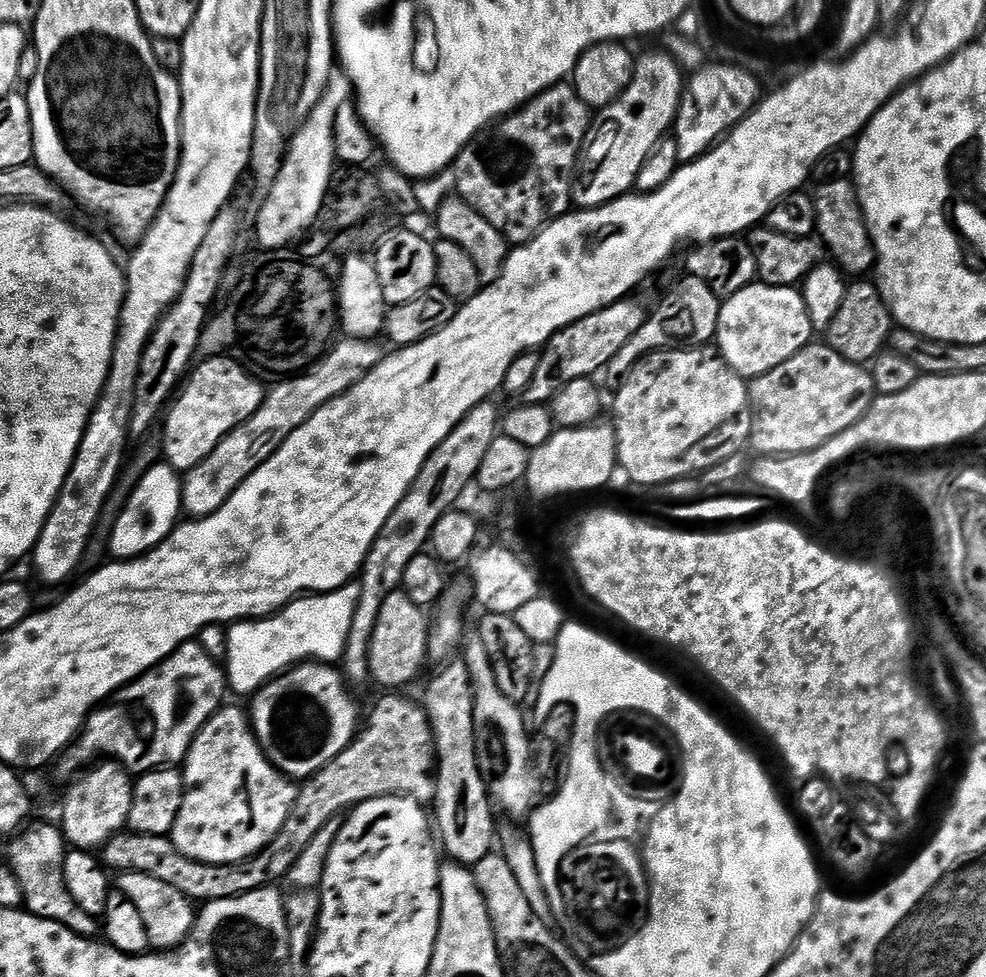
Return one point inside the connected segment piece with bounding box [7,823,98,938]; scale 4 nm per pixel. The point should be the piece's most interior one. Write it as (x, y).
(37, 856)

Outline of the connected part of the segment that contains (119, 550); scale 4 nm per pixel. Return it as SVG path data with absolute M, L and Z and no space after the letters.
M166 462L153 465L137 482L109 538L108 552L113 561L123 562L133 560L135 556L144 556L171 534L182 516L181 487L181 473L175 472Z

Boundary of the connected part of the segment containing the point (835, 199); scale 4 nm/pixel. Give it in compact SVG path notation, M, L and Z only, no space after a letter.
M851 179L823 182L820 189L814 192L816 201L815 235L824 245L831 263L841 273L852 278L864 278L876 267L876 252L872 248L872 236L868 232L868 224L864 220L864 212L860 209L860 196L856 193L855 183Z

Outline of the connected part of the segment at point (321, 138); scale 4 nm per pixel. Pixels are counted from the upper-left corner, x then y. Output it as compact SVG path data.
M343 74L333 75L318 106L310 110L304 125L292 135L288 150L284 153L282 168L267 188L265 196L268 197L256 216L256 240L261 244L261 249L275 250L295 245L295 240L311 224L313 227L319 221L332 173L338 164L334 146L334 120L338 118L338 110L342 110L342 106L349 103L352 95L352 84L348 77Z

